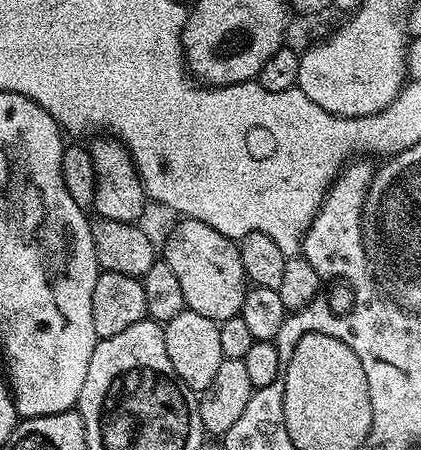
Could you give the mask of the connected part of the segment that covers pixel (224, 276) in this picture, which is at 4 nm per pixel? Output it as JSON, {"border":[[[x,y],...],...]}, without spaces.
{"border":[[[182,217],[166,237],[164,260],[172,267],[180,283],[185,308],[219,323],[241,314],[248,282],[235,238],[220,235],[220,231],[216,231],[216,227],[208,227],[208,223]]]}

